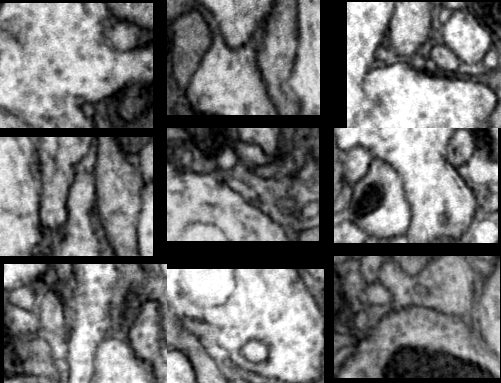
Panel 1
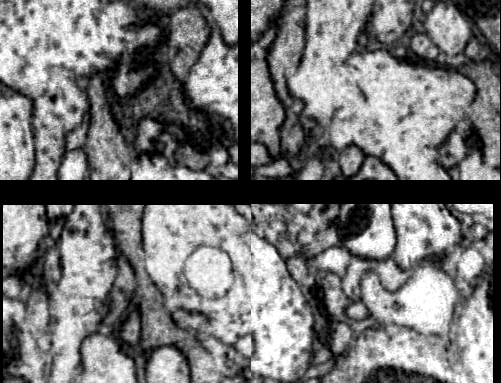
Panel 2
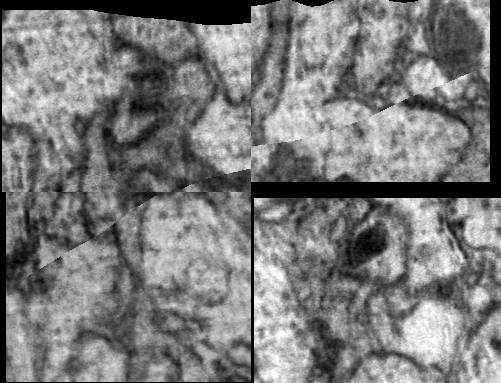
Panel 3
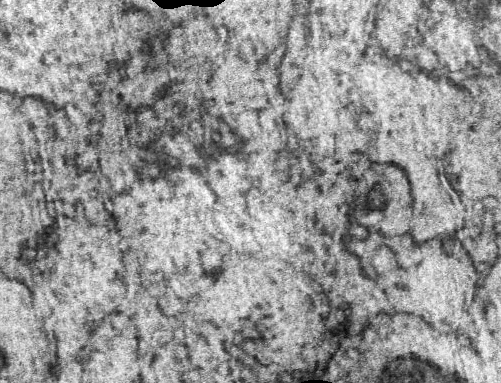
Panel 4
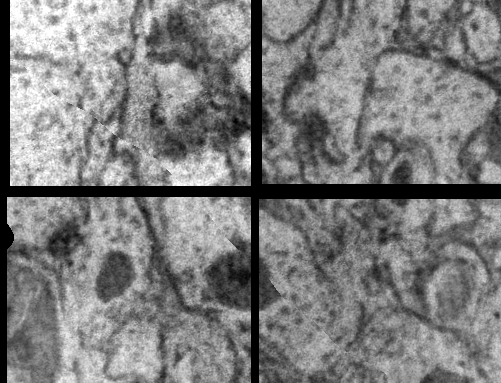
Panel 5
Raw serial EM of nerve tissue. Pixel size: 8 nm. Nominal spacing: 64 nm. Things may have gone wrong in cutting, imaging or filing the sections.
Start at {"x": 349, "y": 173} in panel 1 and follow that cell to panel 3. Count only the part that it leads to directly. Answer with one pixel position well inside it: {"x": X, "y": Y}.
{"x": 359, "y": 207}

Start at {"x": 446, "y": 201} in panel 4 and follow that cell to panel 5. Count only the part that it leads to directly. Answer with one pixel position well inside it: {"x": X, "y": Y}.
{"x": 441, "y": 106}

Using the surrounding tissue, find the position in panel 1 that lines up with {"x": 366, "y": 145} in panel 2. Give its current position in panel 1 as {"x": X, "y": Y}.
{"x": 373, "y": 144}

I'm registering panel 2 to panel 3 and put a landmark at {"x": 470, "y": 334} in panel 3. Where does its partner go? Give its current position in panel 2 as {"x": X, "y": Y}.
{"x": 467, "y": 299}

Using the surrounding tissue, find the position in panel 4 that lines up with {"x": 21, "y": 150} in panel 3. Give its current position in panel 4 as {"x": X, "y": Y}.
{"x": 36, "y": 121}

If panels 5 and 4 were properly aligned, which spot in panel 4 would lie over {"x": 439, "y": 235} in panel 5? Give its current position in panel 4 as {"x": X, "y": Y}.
{"x": 422, "y": 231}

